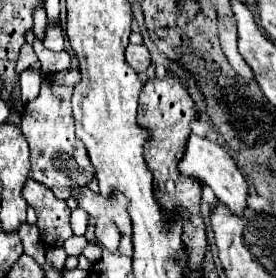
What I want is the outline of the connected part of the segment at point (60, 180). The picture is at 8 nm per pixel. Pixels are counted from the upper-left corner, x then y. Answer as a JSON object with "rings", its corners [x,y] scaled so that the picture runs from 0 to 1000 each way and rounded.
{"rings":[[[279,248],[214,255],[156,277],[134,356],[83,378],[76,471],[112,536],[112,637],[178,673],[207,716],[243,716],[257,673],[301,673],[344,637],[344,608],[315,572],[301,514],[272,493],[264,406],[257,406],[257,327],[286,299],[293,270]]]}

